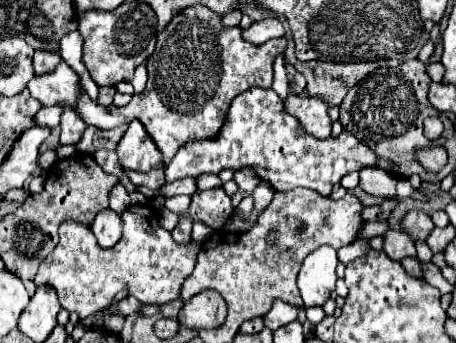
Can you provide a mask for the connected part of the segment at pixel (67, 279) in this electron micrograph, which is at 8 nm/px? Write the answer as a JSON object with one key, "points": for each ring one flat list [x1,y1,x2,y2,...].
{"points":[[136,206,136,210,126,210,122,220,124,220,122,238,110,250,104,250,98,246,90,226,78,224,76,220,64,220,60,224,58,246,52,250,52,254,48,254,42,260,42,264,38,268,38,274,34,278,36,286,40,286,40,284,52,286,58,292,62,308,66,308,68,312,76,312,80,318,86,318,86,316,94,314,96,310,110,306,118,292,128,292,130,296,136,296,144,304,166,304,170,300,176,300,180,296,180,288,182,288,184,280,194,270,194,252,200,252,200,246,194,242,188,246,176,244,172,240,170,232,160,226,158,212,152,210,150,206]]}

